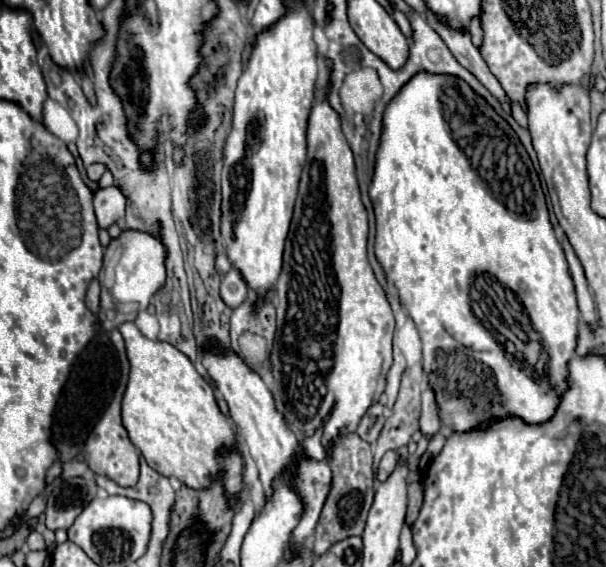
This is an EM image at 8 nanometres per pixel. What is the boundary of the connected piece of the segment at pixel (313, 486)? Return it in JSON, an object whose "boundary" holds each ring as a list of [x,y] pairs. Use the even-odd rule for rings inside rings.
{"boundary":[[[323,460],[323,464],[299,464],[299,480],[295,480],[295,488],[299,488],[299,496],[303,496],[305,512],[301,522],[293,532],[293,546],[299,548],[305,544],[307,536],[313,534],[321,508],[331,490],[331,468]]]}

